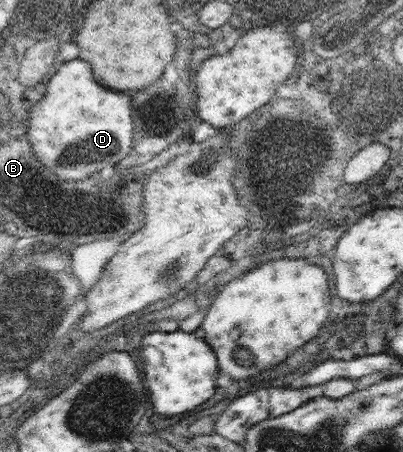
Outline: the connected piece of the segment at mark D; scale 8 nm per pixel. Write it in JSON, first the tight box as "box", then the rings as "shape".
{"box":[27,59,132,181],"shape":[[[74,59],[63,62],[53,77],[48,81],[44,96],[31,107],[28,118],[27,140],[32,145],[36,157],[50,167],[64,181],[78,181],[100,169],[100,165],[120,163],[132,149],[132,111],[130,97],[124,93],[108,91],[98,85],[92,77],[90,63]]]}

